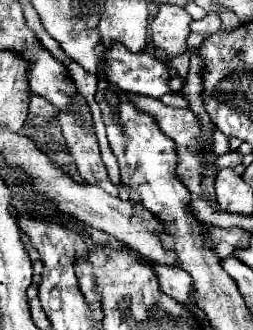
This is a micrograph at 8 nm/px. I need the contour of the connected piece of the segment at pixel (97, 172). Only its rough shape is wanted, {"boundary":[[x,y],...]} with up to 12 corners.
{"boundary":[[59,113],[63,137],[85,183],[119,197],[95,135],[73,113]]}

